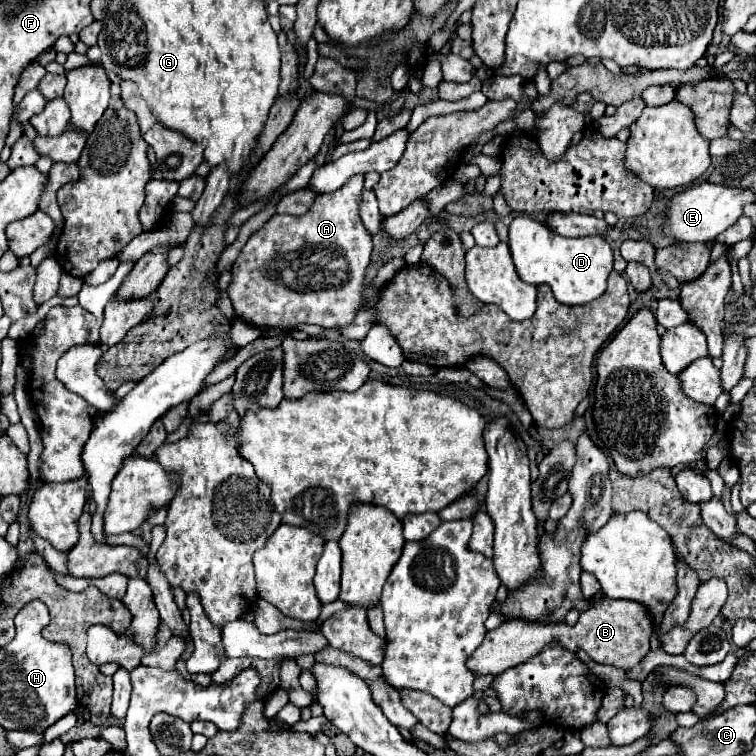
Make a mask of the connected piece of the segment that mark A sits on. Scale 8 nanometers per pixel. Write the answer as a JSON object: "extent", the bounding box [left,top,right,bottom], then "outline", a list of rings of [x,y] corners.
{"extent":[227,177,379,329],"outline":[[[353,177],[353,181],[347,181],[341,189],[317,195],[307,213],[273,215],[259,231],[255,231],[231,267],[233,279],[227,293],[235,313],[257,327],[267,325],[289,329],[299,323],[313,323],[321,327],[351,325],[357,311],[379,295],[379,289],[365,281],[373,241],[359,217],[361,193],[363,177]]]}

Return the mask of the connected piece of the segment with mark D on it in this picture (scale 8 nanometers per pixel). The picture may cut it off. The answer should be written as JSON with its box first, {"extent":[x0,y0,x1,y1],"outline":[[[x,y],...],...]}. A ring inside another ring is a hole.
{"extent":[509,215,613,305],"outline":[[[519,215],[509,225],[509,251],[515,263],[515,269],[519,277],[525,283],[541,285],[547,283],[555,291],[555,299],[563,305],[583,305],[593,299],[597,299],[607,289],[607,277],[613,269],[613,253],[611,245],[603,237],[561,237],[553,229],[549,229],[545,223],[535,221],[527,215]]]}

